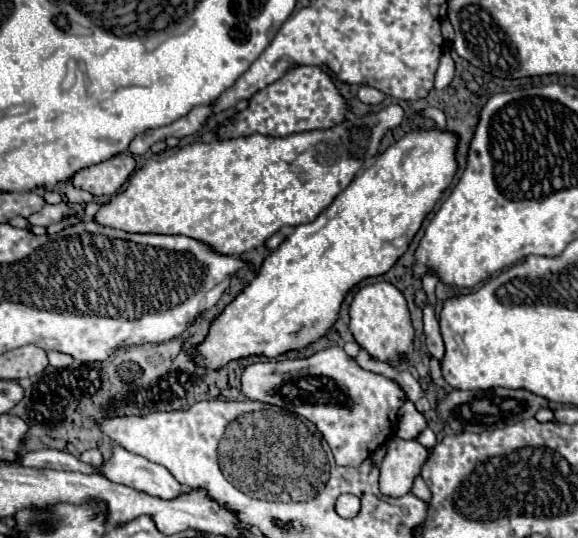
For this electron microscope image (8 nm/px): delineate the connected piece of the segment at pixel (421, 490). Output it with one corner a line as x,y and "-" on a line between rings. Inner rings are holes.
416,476
411,492
420,498
420,500
424,500
424,502
428,502
428,498
430,498
430,494
428,494
428,486
424,484
424,480
422,480
422,476

